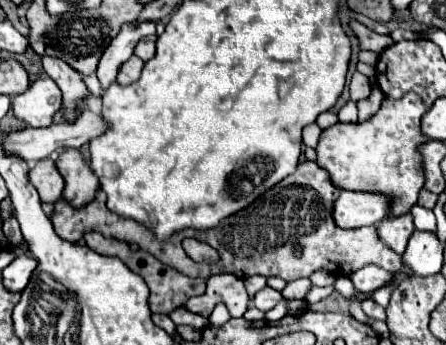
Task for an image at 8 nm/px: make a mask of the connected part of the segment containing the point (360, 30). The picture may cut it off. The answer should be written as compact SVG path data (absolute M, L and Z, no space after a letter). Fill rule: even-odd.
M351 21L351 29L355 31L355 35L359 37L361 41L361 49L367 49L367 51L373 51L373 53L381 53L385 51L387 47L391 47L395 41L389 37L389 35L379 35L371 29L367 29L363 23L359 21Z

